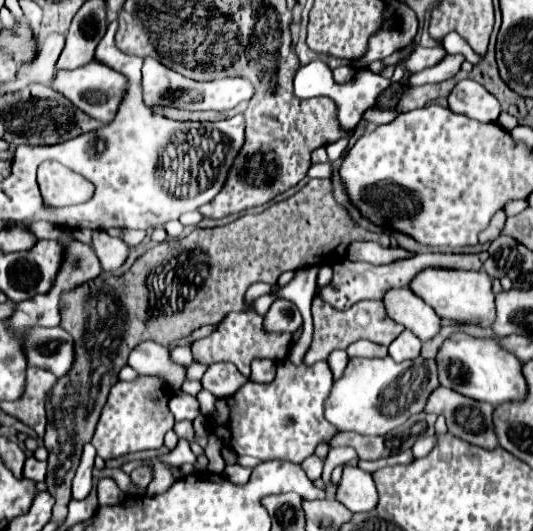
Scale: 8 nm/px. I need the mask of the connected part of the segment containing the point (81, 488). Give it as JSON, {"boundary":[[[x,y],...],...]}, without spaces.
{"boundary":[[[85,444],[81,464],[79,464],[77,474],[73,478],[73,498],[75,500],[87,498],[87,494],[91,492],[91,486],[93,486],[93,474],[91,474],[93,460],[95,460],[95,448],[91,444]]]}

